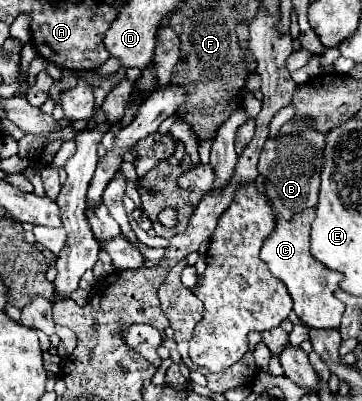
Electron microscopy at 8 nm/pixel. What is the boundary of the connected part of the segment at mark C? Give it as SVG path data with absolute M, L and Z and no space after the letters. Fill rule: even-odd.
M307 209L305 213L295 215L291 221L285 221L279 217L273 233L263 243L261 259L269 265L269 271L287 285L289 295L293 297L293 303L295 303L295 313L305 325L317 327L317 329L333 329L333 327L339 327L339 321L345 309L343 303L333 293L339 287L339 281L343 279L343 275L333 273L311 255L309 231L311 231L313 219L315 219L315 209Z

